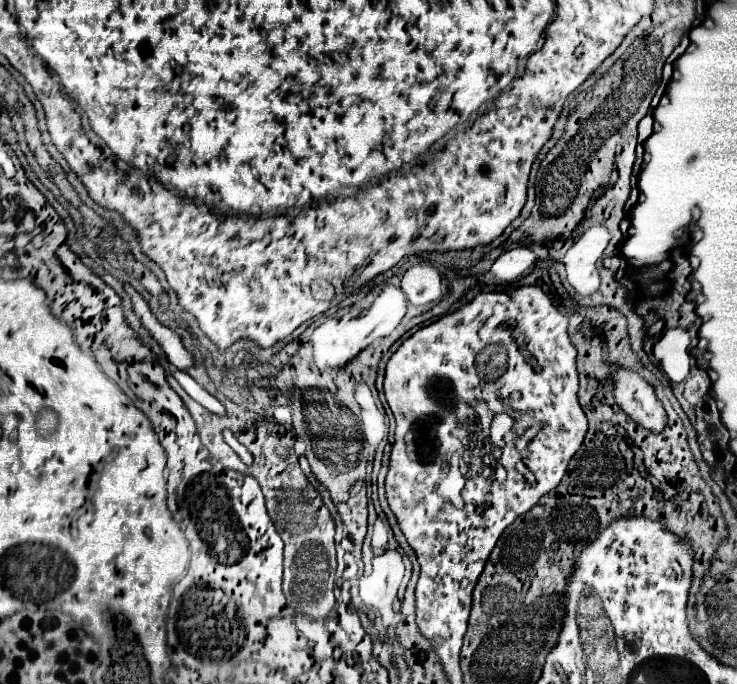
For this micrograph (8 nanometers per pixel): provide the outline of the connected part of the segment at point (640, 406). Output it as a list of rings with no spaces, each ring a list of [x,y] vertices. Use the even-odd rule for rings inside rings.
[[[615,372],[615,400],[639,426],[661,432],[665,428],[665,410],[655,398],[653,386],[635,372]]]

